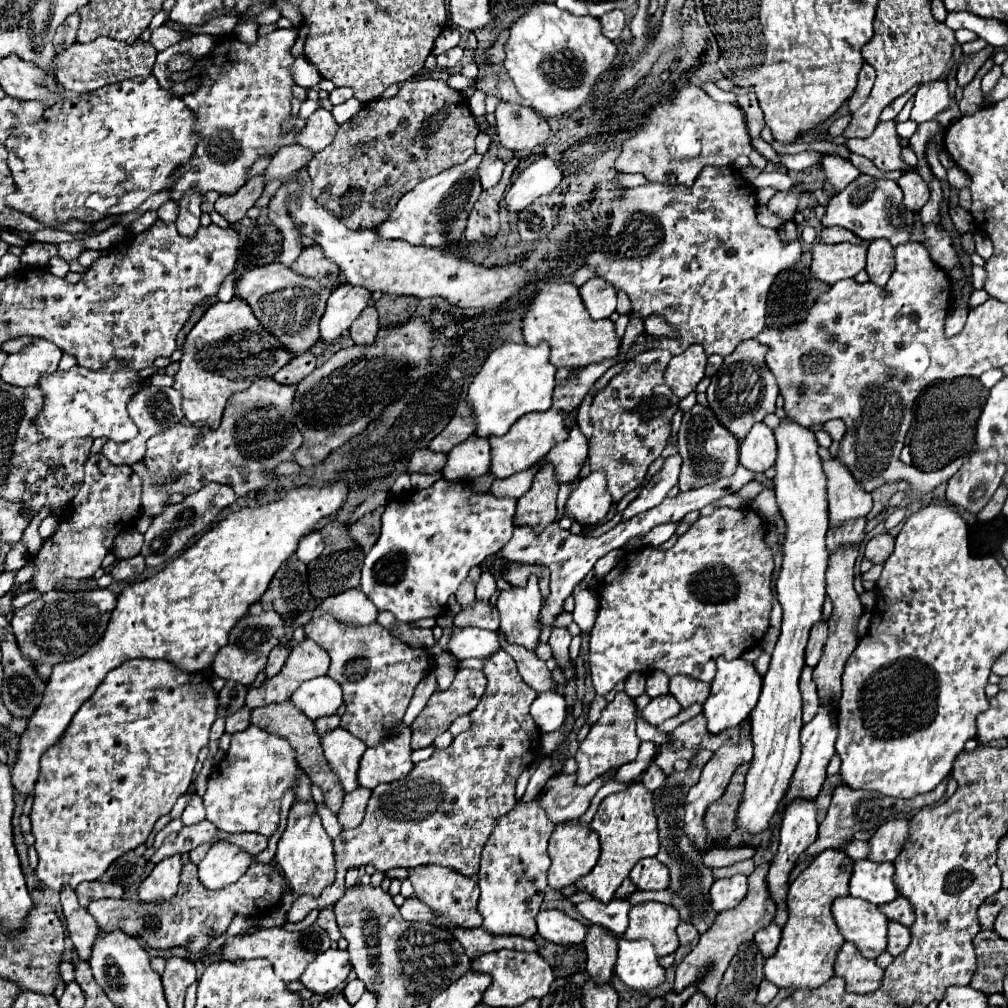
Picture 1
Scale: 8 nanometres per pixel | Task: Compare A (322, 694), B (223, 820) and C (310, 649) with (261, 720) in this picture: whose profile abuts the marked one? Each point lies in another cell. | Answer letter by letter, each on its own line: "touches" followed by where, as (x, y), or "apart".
A: touches (300, 711)
B: touches (285, 739)
C: touches (270, 703)

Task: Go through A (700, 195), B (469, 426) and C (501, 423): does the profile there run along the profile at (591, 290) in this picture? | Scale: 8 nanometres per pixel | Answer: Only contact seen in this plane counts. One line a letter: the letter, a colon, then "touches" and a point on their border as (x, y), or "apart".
A: touches (608, 282)
B: apart
C: apart

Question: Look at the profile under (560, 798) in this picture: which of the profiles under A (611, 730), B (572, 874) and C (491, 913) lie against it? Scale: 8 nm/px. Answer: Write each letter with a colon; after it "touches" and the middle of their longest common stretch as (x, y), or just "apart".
A: touches (589, 782)
B: touches (566, 820)
C: touches (545, 811)

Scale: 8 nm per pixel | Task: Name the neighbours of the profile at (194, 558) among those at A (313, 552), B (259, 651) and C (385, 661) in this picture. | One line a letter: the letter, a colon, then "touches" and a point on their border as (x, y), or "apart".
A: touches (301, 538)
B: touches (228, 639)
C: apart

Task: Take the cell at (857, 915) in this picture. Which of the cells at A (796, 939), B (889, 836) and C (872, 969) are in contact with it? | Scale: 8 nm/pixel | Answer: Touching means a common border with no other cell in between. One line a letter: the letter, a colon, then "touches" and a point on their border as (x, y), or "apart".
A: touches (835, 920)
B: apart
C: touches (859, 950)

